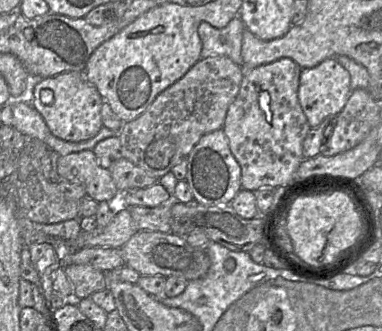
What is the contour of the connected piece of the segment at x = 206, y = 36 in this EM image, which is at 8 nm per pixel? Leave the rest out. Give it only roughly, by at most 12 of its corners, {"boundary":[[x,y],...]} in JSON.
{"boundary":[[239,16],[226,27],[198,27],[201,58],[226,56],[242,66],[245,29]]}

